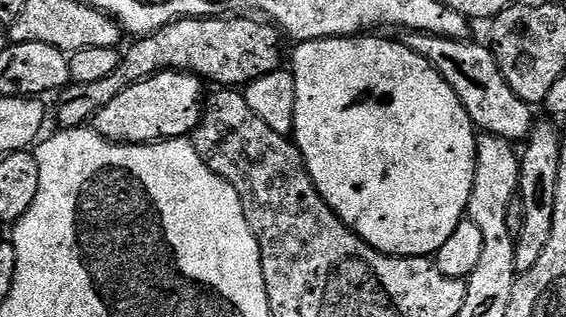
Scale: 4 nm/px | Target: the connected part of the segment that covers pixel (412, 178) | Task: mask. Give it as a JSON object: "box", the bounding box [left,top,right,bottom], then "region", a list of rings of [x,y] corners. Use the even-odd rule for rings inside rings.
{"box":[292,37,478,257],"region":[[[343,37],[341,39],[317,39],[316,41],[308,41],[307,43],[297,44],[294,51],[294,64],[292,70],[294,80],[296,81],[296,117],[294,118],[294,133],[292,142],[298,148],[298,152],[304,157],[308,173],[312,177],[312,181],[316,185],[316,189],[320,193],[320,197],[327,205],[334,210],[340,217],[340,221],[344,221],[344,225],[350,230],[357,233],[358,236],[365,241],[369,247],[374,247],[382,252],[383,255],[393,255],[395,257],[434,257],[437,256],[440,245],[444,245],[444,241],[448,241],[448,237],[452,237],[452,232],[456,230],[456,225],[460,225],[462,220],[467,218],[468,212],[466,206],[472,197],[472,185],[476,177],[476,149],[478,148],[478,135],[472,120],[468,117],[468,113],[464,109],[464,105],[460,101],[460,97],[452,89],[452,85],[448,85],[448,81],[444,81],[444,77],[440,77],[437,69],[430,64],[426,58],[420,53],[416,53],[412,49],[408,49],[400,41],[394,43],[390,39],[366,39],[370,37]]]}

